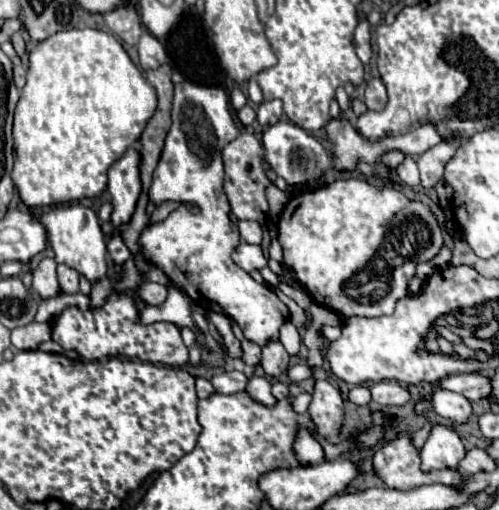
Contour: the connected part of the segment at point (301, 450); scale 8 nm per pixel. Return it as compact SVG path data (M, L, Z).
M303 427L299 429L295 443L293 443L293 453L301 465L305 463L323 463L325 461L325 451L321 443Z

